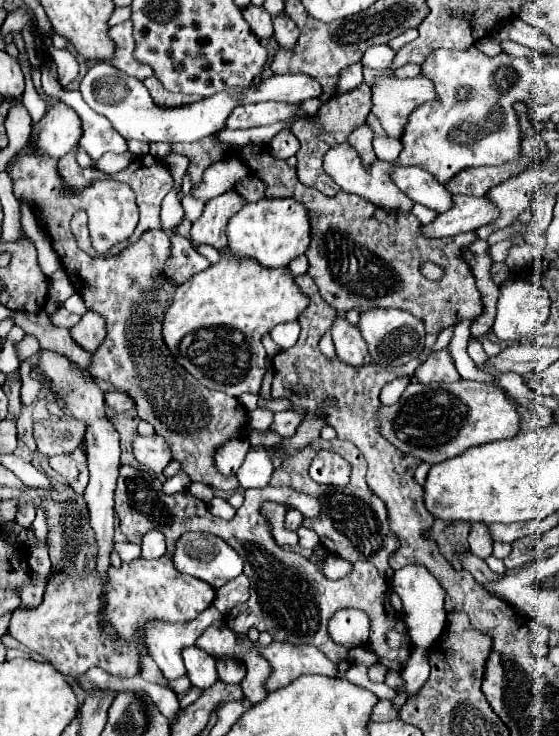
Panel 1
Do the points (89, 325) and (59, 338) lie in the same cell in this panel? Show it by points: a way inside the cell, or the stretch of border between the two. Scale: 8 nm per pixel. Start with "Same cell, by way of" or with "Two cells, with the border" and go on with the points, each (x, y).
Two cells, with the border (70, 330), (71, 337), (82, 348), (94, 352)

